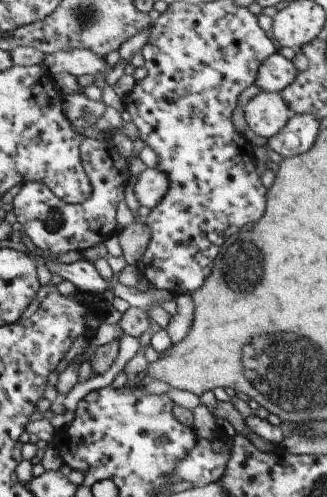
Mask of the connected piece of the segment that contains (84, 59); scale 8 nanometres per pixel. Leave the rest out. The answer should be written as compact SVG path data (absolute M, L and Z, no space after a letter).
M76 49L62 51L53 55L47 55L44 64L52 74L56 72L68 72L74 76L90 76L108 72L106 59L94 54L88 49Z

